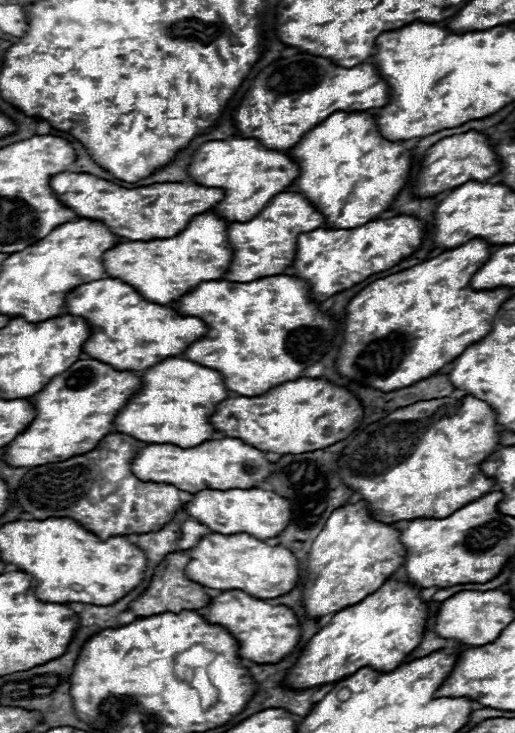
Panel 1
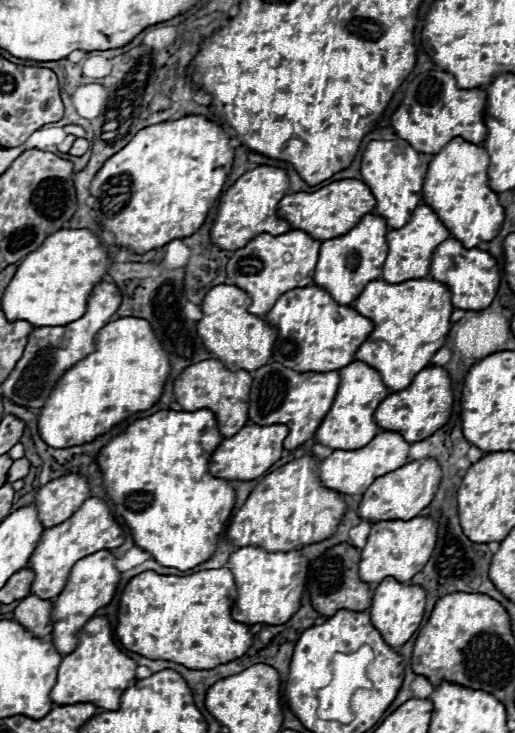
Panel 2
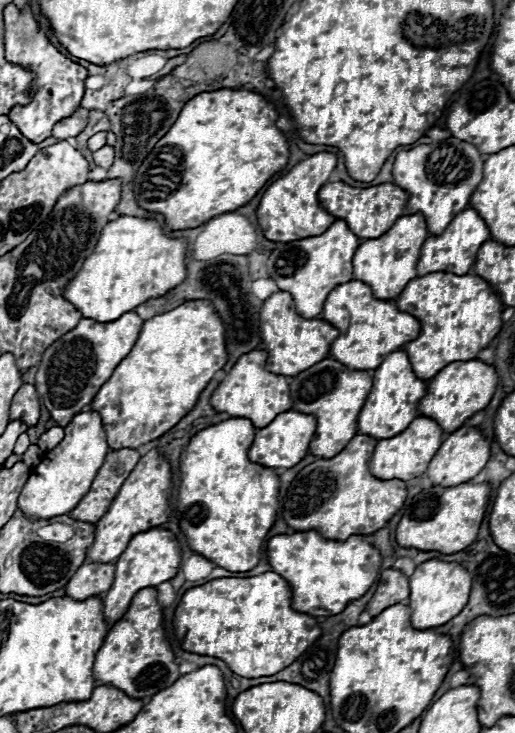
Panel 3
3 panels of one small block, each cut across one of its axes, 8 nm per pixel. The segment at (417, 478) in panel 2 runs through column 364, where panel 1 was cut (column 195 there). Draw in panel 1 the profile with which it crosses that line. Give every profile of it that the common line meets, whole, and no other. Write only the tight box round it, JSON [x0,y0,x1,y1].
[184,488,290,540]

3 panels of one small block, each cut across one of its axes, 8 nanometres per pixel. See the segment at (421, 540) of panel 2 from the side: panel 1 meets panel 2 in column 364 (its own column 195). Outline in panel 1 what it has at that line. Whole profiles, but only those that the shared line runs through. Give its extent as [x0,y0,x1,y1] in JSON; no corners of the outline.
[186,534,300,598]

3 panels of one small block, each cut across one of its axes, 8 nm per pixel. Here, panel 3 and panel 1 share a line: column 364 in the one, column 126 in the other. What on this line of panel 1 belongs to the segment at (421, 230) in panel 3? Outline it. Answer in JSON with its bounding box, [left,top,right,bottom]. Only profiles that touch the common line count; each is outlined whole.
[102,214,230,304]

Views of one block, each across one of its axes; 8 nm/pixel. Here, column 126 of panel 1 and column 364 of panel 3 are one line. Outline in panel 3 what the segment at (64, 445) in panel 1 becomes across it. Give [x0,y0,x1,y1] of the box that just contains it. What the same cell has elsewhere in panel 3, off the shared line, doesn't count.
[290,358,372,458]

